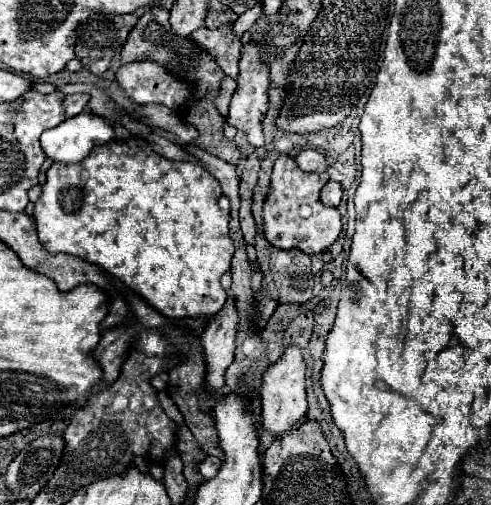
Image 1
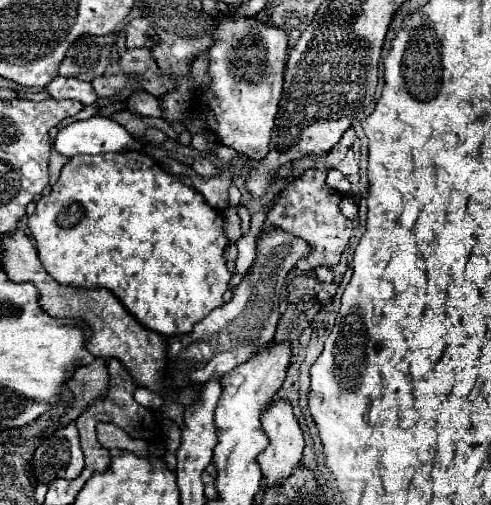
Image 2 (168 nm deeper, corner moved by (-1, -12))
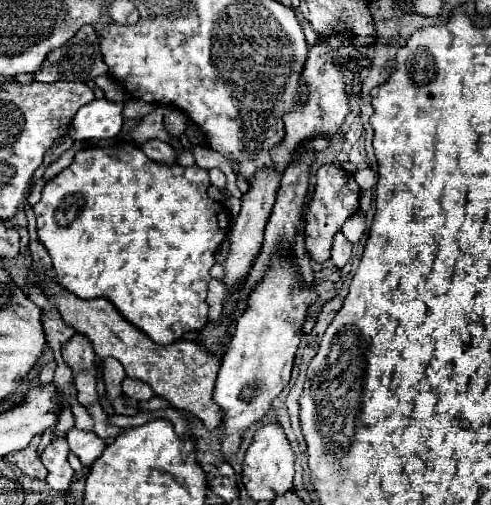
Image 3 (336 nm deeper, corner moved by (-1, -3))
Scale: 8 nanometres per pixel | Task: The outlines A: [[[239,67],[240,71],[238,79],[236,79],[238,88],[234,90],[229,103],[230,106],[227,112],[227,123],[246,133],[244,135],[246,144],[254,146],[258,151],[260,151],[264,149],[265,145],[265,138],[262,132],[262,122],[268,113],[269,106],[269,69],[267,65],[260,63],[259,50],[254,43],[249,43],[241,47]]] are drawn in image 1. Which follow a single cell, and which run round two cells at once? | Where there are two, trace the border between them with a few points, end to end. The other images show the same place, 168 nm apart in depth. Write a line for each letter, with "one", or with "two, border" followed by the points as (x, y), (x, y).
A: one

